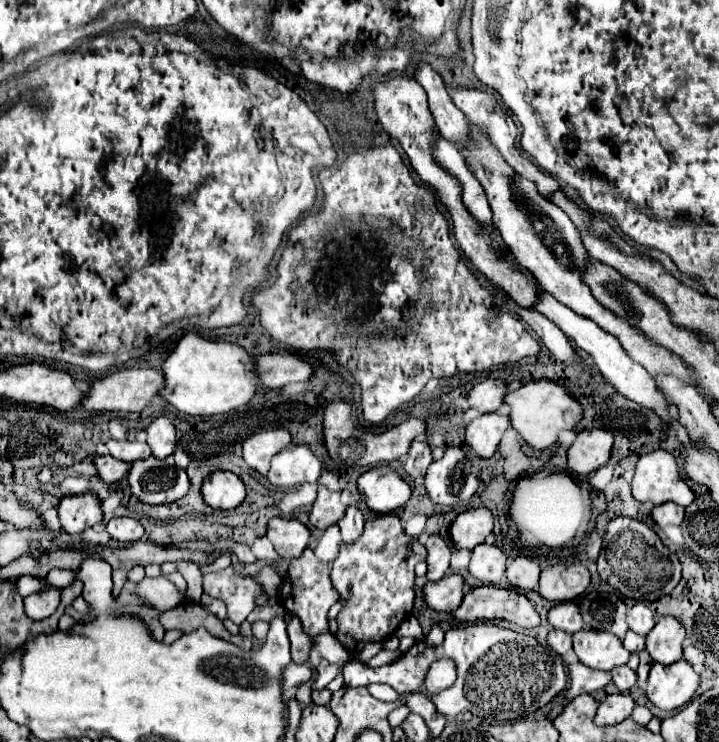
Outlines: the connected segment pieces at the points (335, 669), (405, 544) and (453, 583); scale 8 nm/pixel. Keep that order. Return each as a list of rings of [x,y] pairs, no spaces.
[[[322,659],[320,665],[318,665],[318,677],[316,677],[314,685],[312,685],[312,691],[320,691],[320,689],[324,689],[334,677],[338,677],[338,675],[342,673],[342,669],[344,669],[344,663],[332,665],[332,663],[328,663],[326,659]]]
[[[382,515],[376,519],[366,521],[364,535],[356,543],[342,543],[340,553],[336,561],[332,563],[332,583],[340,591],[342,599],[348,599],[348,605],[340,611],[338,621],[338,641],[348,647],[350,651],[358,653],[364,649],[366,643],[376,643],[382,639],[388,639],[392,633],[396,633],[398,625],[412,613],[414,605],[414,565],[426,561],[426,547],[416,539],[410,537],[402,525],[398,515]]]
[[[454,573],[446,575],[444,579],[440,579],[436,583],[428,583],[424,587],[424,595],[426,595],[428,607],[432,607],[436,611],[452,613],[464,599],[464,579]]]

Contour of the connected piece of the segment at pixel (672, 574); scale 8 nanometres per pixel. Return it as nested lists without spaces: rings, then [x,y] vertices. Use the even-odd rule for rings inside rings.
[[[616,517],[608,523],[604,547],[596,563],[602,581],[614,587],[620,595],[644,603],[668,595],[682,579],[678,557],[662,545],[660,537],[646,523],[632,517]]]

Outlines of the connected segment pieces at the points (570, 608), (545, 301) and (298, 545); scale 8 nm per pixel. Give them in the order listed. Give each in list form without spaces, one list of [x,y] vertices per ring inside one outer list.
[[[560,603],[548,611],[548,623],[554,629],[566,631],[566,633],[576,633],[582,629],[582,615],[576,603]]]
[[[530,275],[532,283],[536,283],[536,289],[540,291],[540,303],[536,303],[536,311],[540,311],[542,315],[546,315],[550,321],[554,321],[562,331],[564,335],[568,335],[568,339],[572,339],[580,349],[584,349],[594,365],[598,367],[598,371],[604,375],[604,379],[616,387],[616,391],[644,407],[650,407],[654,409],[662,419],[666,419],[668,423],[674,421],[672,413],[668,411],[668,405],[664,401],[664,395],[656,389],[656,383],[652,379],[652,375],[648,375],[648,371],[644,371],[644,367],[640,367],[640,363],[636,363],[634,359],[628,359],[628,353],[620,347],[620,341],[614,337],[614,335],[608,335],[604,329],[596,327],[596,323],[592,323],[590,319],[584,319],[582,315],[576,315],[572,309],[564,307],[562,303],[558,303],[556,299],[552,299],[552,295],[548,295],[548,291],[544,291],[540,287],[540,283],[536,281],[534,275]]]
[[[272,517],[268,521],[266,535],[282,559],[300,557],[310,539],[310,531],[306,525],[302,525],[298,519],[282,519],[282,517]]]

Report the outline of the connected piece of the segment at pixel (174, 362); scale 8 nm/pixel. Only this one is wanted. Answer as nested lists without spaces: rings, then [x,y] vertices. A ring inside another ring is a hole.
[[[186,333],[164,361],[166,387],[160,395],[186,415],[218,415],[244,407],[258,391],[256,355],[236,343],[210,341],[198,333]]]

